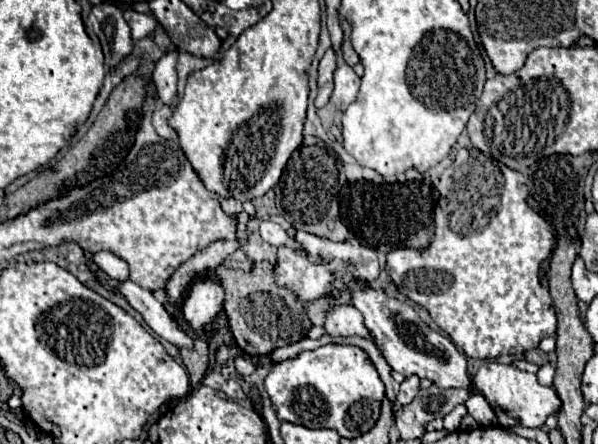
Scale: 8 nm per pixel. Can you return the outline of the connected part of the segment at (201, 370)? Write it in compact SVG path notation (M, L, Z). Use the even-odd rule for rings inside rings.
M195 341L195 345L191 349L179 349L179 355L189 371L189 379L191 379L191 387L199 387L203 375L207 373L209 367L209 349L207 349L207 341Z

